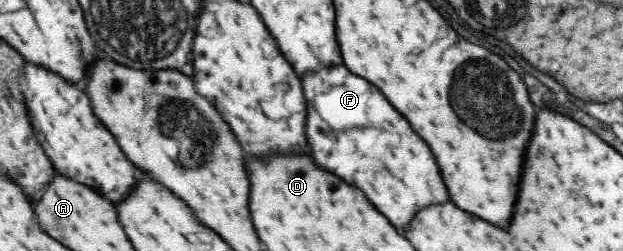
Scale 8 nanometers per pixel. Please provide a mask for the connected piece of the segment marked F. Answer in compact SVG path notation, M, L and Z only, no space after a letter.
M344 63L323 66L320 71L303 76L303 83L308 100L307 131L309 143L313 143L313 157L317 163L341 175L347 183L361 187L395 227L401 227L403 231L407 223L411 223L411 219L417 215L417 209L421 211L427 205L449 202L448 185L445 185L444 177L441 177L444 173L441 173L429 145L411 129L409 121L387 101L387 97L381 91L375 91L373 83L352 73Z

